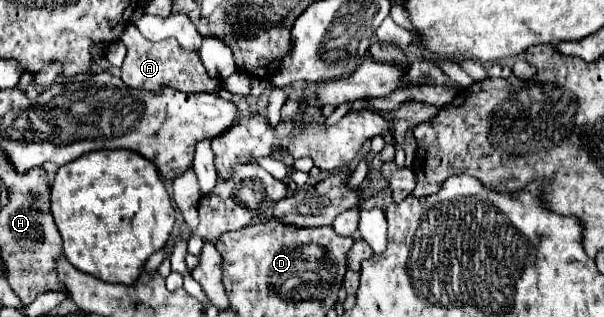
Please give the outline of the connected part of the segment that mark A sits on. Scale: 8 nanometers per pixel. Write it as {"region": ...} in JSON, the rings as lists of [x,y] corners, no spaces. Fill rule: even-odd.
{"region":[[[129,24],[121,36],[121,42],[127,46],[127,56],[121,66],[121,80],[127,86],[147,90],[147,92],[161,92],[163,86],[169,86],[179,92],[207,92],[207,94],[219,96],[221,82],[215,82],[207,74],[207,68],[203,66],[197,52],[187,52],[179,48],[179,42],[175,38],[149,42],[149,40],[143,40],[143,36],[133,24]]]}

